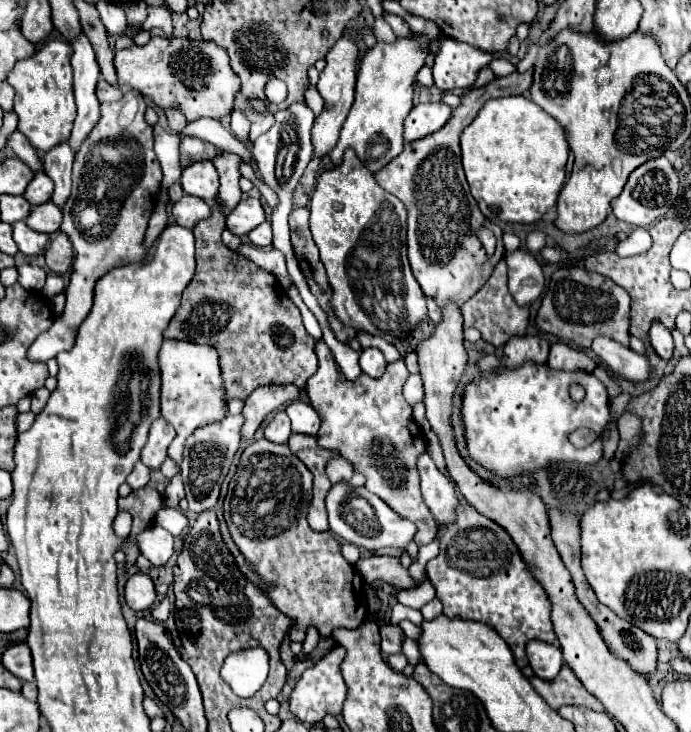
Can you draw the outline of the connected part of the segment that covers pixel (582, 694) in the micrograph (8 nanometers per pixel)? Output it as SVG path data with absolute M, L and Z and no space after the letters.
M563 664L561 672L557 674L555 680L541 680L537 676L529 678L531 686L545 698L545 702L551 708L559 708L563 704L575 704L575 706L587 706L595 712L603 710L599 700L595 700L581 684L577 676L573 676L573 670Z

